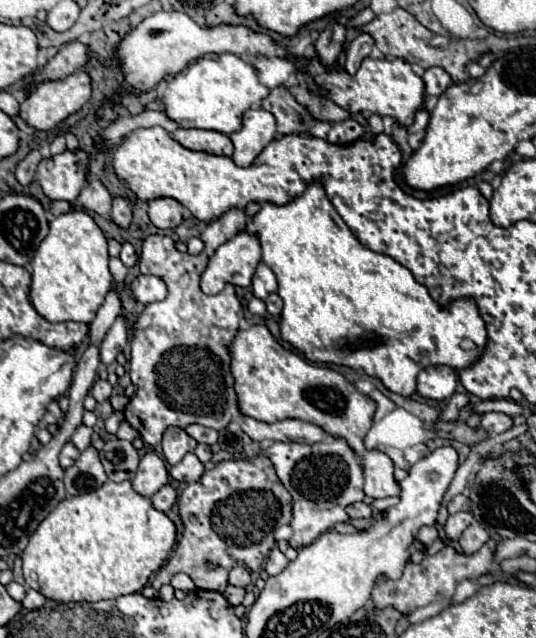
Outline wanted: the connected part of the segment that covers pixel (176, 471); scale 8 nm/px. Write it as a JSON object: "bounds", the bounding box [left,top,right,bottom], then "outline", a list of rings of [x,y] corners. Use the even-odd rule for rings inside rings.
{"bounds":[171,454,205,484],"outline":[[[185,454],[185,458],[171,468],[171,476],[177,482],[187,482],[187,484],[197,482],[197,478],[201,478],[203,472],[205,472],[205,468],[195,454]]]}

